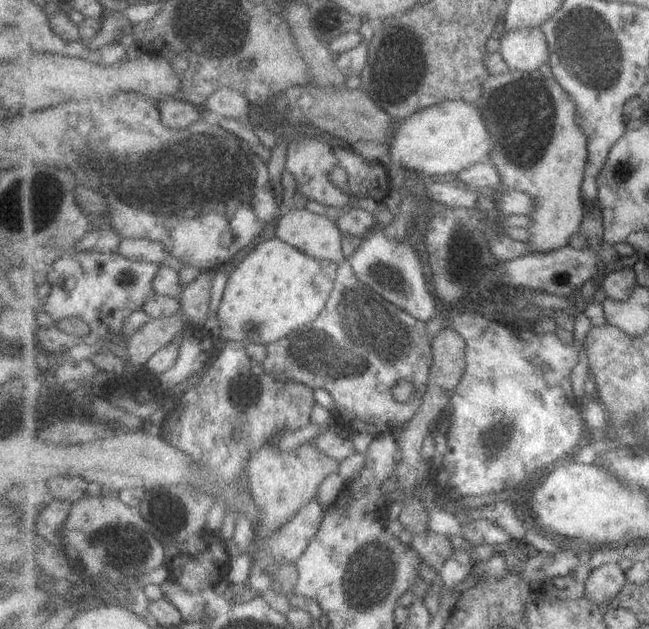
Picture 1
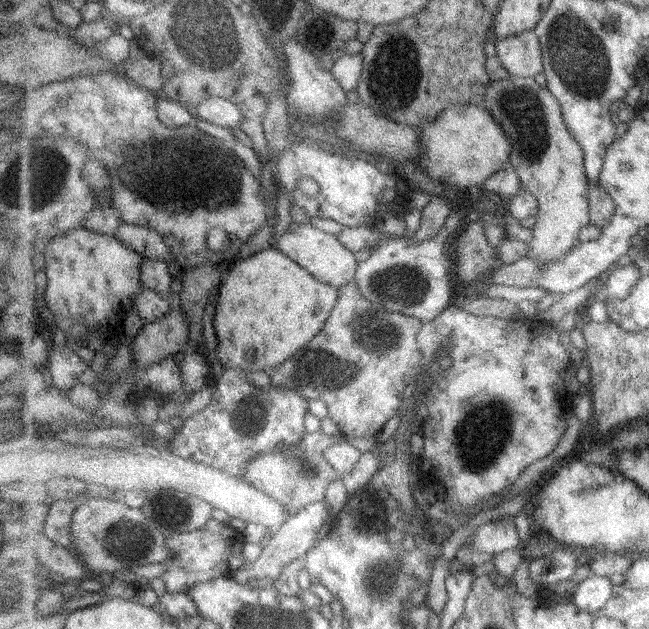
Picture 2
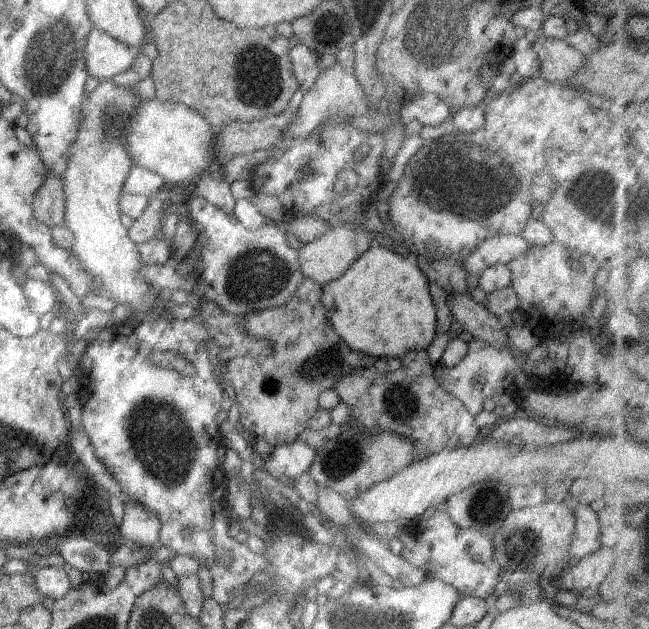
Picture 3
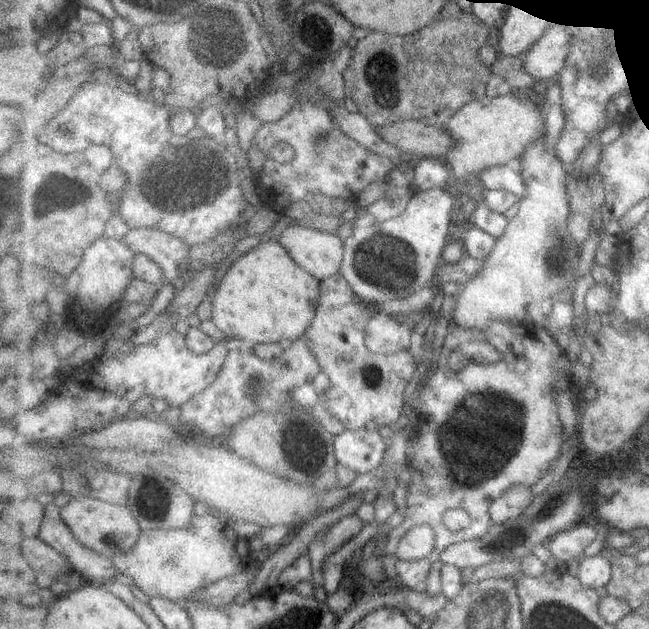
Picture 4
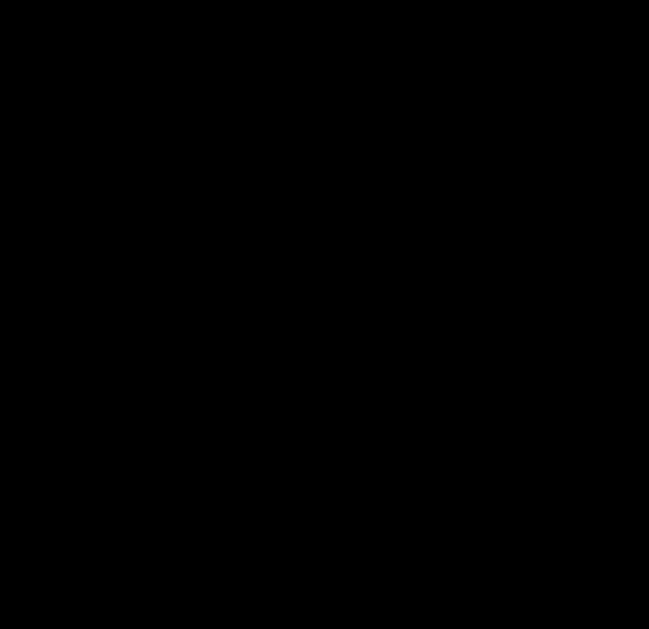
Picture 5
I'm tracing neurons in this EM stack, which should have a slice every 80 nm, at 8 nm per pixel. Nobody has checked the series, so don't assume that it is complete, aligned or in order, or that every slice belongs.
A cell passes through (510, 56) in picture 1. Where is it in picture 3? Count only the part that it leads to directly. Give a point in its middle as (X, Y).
(104, 57)

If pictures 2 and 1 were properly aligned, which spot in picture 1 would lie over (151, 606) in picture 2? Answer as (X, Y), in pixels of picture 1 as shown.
(146, 616)

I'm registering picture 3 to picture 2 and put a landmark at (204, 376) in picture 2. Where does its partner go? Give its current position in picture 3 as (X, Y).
(446, 360)

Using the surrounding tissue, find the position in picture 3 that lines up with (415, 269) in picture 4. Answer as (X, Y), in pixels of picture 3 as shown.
(228, 280)

